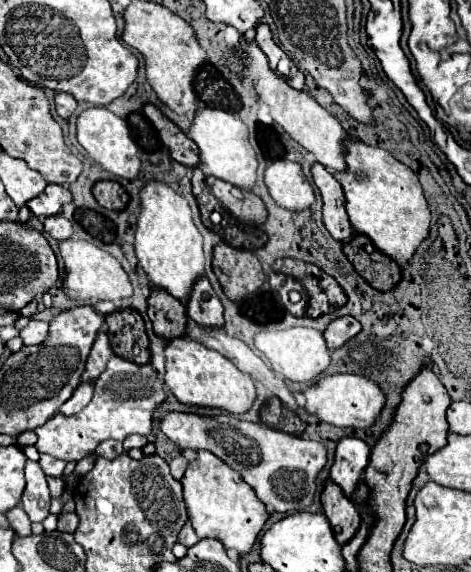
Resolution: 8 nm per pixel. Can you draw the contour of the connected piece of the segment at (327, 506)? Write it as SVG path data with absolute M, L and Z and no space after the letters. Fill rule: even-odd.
M326 482L326 488L322 492L322 508L324 514L332 526L332 530L336 532L336 540L338 544L346 544L356 530L360 528L360 510L354 506L354 502L350 498L346 498L340 488L334 482Z

